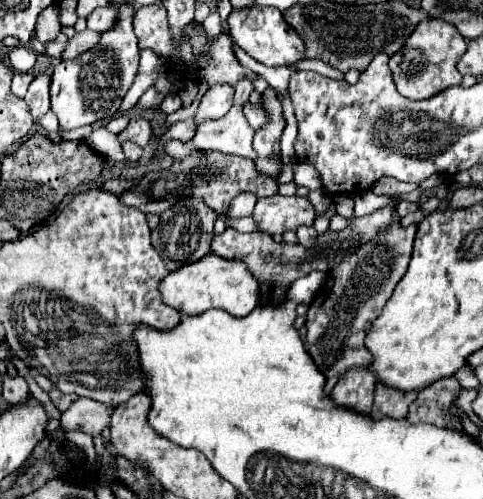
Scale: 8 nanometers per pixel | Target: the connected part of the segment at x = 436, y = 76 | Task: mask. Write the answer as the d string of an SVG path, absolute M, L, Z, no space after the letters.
M430 18L426 22L420 22L414 30L414 34L406 40L402 50L398 54L390 56L390 70L392 78L400 90L402 96L410 100L426 100L440 92L444 92L450 86L458 86L462 82L462 74L458 72L456 64L460 62L462 54L466 52L466 40L450 26L448 22Z

